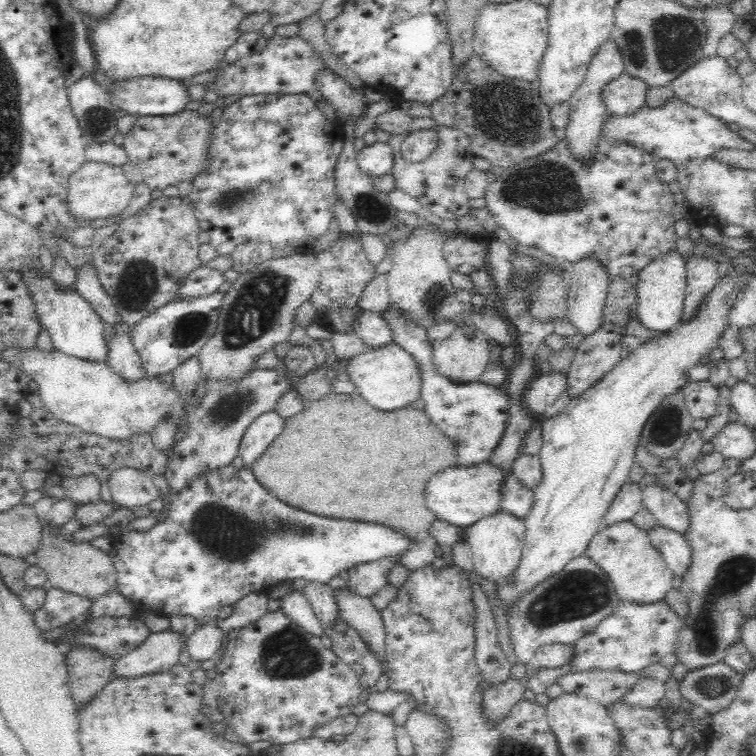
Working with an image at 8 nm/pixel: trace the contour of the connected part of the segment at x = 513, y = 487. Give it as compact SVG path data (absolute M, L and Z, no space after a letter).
M508 472L501 487L501 511L510 513L517 518L524 519L532 509L533 491L522 485L512 472Z

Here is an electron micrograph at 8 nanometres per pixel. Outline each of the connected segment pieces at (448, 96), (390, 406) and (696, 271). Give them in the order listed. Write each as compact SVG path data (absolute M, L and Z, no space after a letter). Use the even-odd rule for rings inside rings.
M473 55L460 70L453 74L453 82L446 94L438 98L432 104L422 104L416 101L400 100L400 106L413 117L428 117L433 120L434 126L430 130L420 130L414 135L411 134L401 144L401 156L403 162L419 163L426 160L436 148L439 128L457 128L462 130L470 141L471 151L476 156L482 156L491 162L493 166L500 166L502 169L510 168L524 160L534 158L538 154L544 154L552 150L560 143L561 132L556 132L550 120L548 105L540 99L538 87L533 83L520 79L511 79L503 74L495 72L488 67L477 55Z
M396 343L370 348L345 360L345 371L355 386L356 393L366 398L378 410L398 410L420 399L422 375L414 357Z
M693 254L686 260L687 284L681 322L692 320L708 292L721 280L718 277L718 264L713 258Z

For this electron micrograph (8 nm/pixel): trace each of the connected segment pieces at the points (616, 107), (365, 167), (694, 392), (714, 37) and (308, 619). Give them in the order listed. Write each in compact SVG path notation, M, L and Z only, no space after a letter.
M627 73L604 85L602 102L609 114L629 115L645 105L647 84Z
M376 141L358 151L356 160L364 174L371 177L384 176L393 167L393 152L388 143Z
M709 381L686 383L683 389L685 405L694 419L709 419L716 414L718 389Z
M709 7L704 14L706 26L706 44L702 46L704 57L717 55L720 40L732 31L732 26L738 21L730 9Z
M300 590L282 595L279 599L282 603L280 610L290 621L312 634L312 636L318 638L324 636L324 627L316 617L308 599Z

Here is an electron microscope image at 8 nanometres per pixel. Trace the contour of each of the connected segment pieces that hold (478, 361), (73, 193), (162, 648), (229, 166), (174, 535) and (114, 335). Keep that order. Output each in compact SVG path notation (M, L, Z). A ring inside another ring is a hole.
M460 324L446 340L435 343L432 364L444 378L456 383L479 380L489 363L489 338L472 324Z
M87 160L69 180L67 199L70 214L78 222L115 217L128 208L134 187L135 184L127 179L127 168Z
M171 629L151 632L138 648L114 661L113 678L138 678L160 674L178 664L186 636Z
M302 92L302 94L258 94L258 95L248 95L243 96L236 102L232 103L231 105L228 105L226 108L224 108L223 113L221 115L221 120L218 122L218 124L214 127L214 130L212 130L212 134L210 134L210 141L209 145L207 146L207 165L205 166L205 171L202 171L201 173L198 173L192 181L192 191L187 196L190 198L191 202L191 209L193 210L193 213L195 214L196 220L198 221L198 226L201 228L201 230L205 230L209 234L209 243L216 249L216 252L218 256L221 257L228 257L232 258L232 268L231 270L236 271L237 273L242 272L250 272L250 270L254 270L256 266L258 266L258 263L264 262L265 260L271 259L271 258L278 258L283 256L290 256L291 254L296 253L303 253L305 255L311 255L311 251L314 245L314 242L318 240L323 234L325 234L326 231L330 228L330 220L332 220L332 217L335 216L334 214L334 203L337 200L336 191L335 191L335 176L334 176L334 169L338 160L338 157L341 153L341 148L343 147L343 141L342 141L342 134L341 134L341 128L340 125L333 124L330 122L325 116L322 111L318 108L318 105L316 104L316 101L312 100L310 98L309 93Z
M231 464L224 469L220 468L218 471L203 474L203 476L188 484L186 489L180 491L170 500L169 509L170 514L168 514L168 518L164 522L155 524L148 531L130 531L126 534L112 537L112 548L108 554L112 557L112 563L114 563L114 568L117 572L117 589L126 598L129 598L133 604L142 604L147 612L152 612L158 619L162 616L168 618L172 616L191 616L199 626L215 622L222 608L236 604L238 600L249 592L266 592L276 583L297 579L327 584L331 578L341 571L355 567L357 564L390 556L402 556L412 548L412 544L415 541L381 524L314 516L314 514L304 512L300 508L292 508L288 504L282 504L282 500L278 500L272 492L268 492L266 488L262 487L262 484L255 480L254 473L250 468L245 466L243 468L235 468Z
M124 321L108 328L105 333L107 360L110 368L127 381L148 377L138 351L131 339L130 325Z

